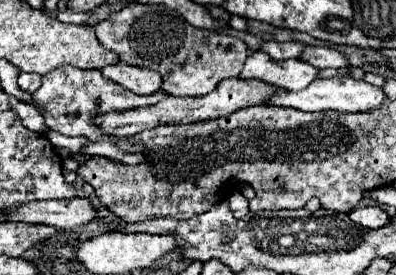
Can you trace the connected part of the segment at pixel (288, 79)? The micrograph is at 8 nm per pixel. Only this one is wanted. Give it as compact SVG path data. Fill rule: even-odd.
M254 51L248 55L244 69L238 77L240 79L258 79L258 81L276 85L278 89L300 91L318 77L318 69L300 59L274 61L274 59L270 59L270 55L262 53L262 51Z

